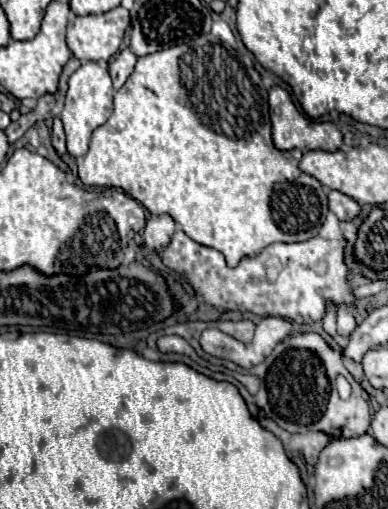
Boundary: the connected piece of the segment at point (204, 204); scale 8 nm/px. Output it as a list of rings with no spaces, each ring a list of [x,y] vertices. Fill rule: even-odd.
[[[206,34],[204,38],[198,38],[192,44],[170,46],[160,52],[138,58],[134,72],[128,76],[124,86],[114,94],[112,116],[106,120],[106,124],[102,124],[100,128],[94,130],[92,140],[90,140],[90,150],[86,152],[86,156],[82,158],[82,164],[78,166],[78,176],[86,186],[122,188],[126,194],[130,194],[142,206],[146,206],[148,212],[154,216],[170,214],[194,242],[200,242],[202,246],[220,250],[226,256],[226,262],[230,266],[236,266],[240,262],[240,258],[244,258],[248,254],[258,254],[264,246],[268,246],[272,242],[302,242],[302,240],[308,240],[318,234],[318,228],[328,212],[326,190],[314,176],[310,176],[298,168],[300,158],[302,158],[302,152],[298,148],[288,150],[288,152],[274,148],[272,132],[270,132],[270,116],[268,116],[268,90],[264,88],[260,74],[250,64],[250,58],[242,56],[232,46],[224,46],[222,40],[216,38],[214,34]]]

